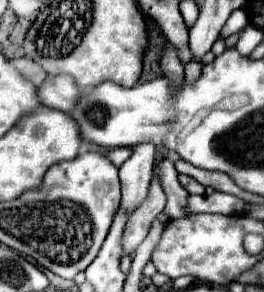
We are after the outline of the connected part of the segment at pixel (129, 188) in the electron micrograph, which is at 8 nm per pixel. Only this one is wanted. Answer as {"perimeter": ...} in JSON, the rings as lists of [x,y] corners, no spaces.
{"perimeter":[[[142,143],[134,147],[132,157],[120,167],[120,183],[122,183],[122,203],[120,207],[126,213],[132,213],[138,203],[146,199],[152,181],[156,147],[152,143]]]}

